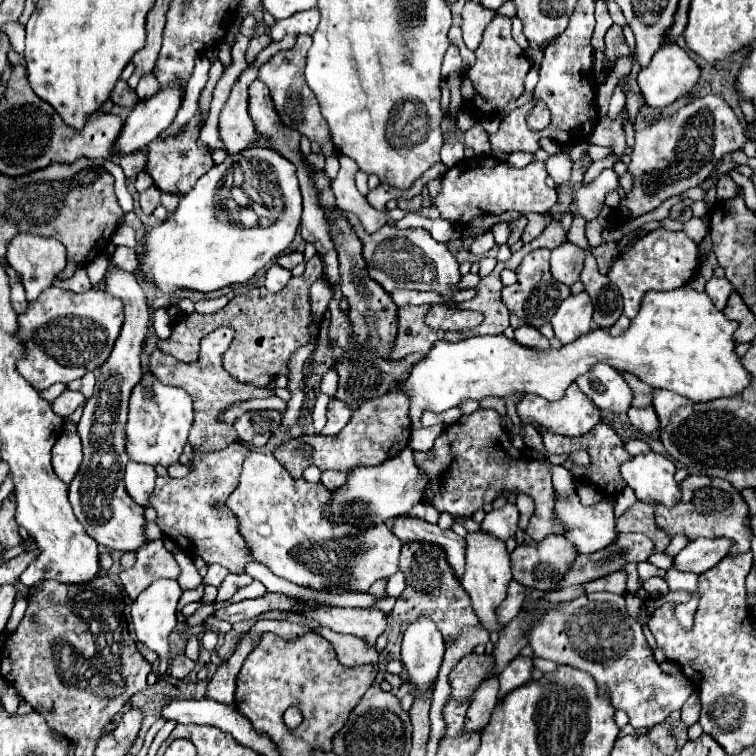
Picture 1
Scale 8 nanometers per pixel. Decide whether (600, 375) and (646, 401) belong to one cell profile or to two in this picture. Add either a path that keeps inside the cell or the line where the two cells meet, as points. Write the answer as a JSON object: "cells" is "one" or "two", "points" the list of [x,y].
{"cells":"two","points":[[621,372],[621,374],[625,377],[625,380],[627,380],[628,385],[630,385],[630,387],[632,388],[634,394],[632,407]]}

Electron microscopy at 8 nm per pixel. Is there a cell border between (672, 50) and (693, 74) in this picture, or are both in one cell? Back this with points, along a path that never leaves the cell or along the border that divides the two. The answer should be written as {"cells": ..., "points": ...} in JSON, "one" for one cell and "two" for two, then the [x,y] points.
{"cells":"one","points":[[684,77]]}

